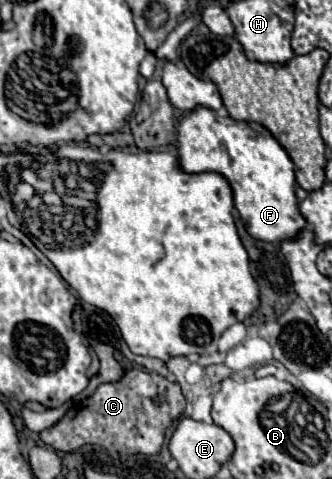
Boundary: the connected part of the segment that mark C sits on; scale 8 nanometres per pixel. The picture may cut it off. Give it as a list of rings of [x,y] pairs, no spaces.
[[[131,368],[127,374],[115,382],[115,384],[101,384],[93,396],[73,404],[73,408],[51,428],[43,430],[39,436],[41,440],[51,446],[53,450],[63,450],[63,452],[75,452],[77,448],[85,444],[99,444],[105,448],[115,448],[119,454],[159,454],[161,446],[165,442],[165,432],[167,428],[181,418],[185,412],[185,396],[181,392],[181,386],[177,382],[169,382],[165,376],[145,372],[141,368]]]

